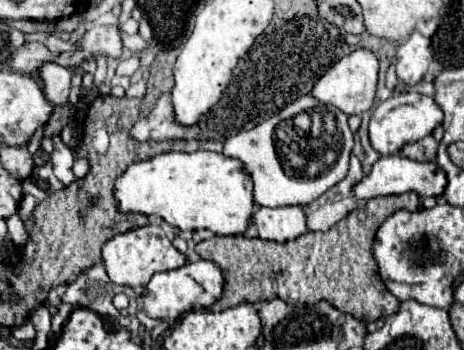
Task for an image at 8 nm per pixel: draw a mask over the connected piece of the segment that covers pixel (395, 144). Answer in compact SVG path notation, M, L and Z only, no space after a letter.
M401 91L401 93L393 93L387 101L383 101L373 111L371 121L369 121L369 141L373 149L379 151L381 155L393 155L393 153L399 153L403 145L415 143L431 135L433 129L441 123L443 123L443 111L431 95Z

